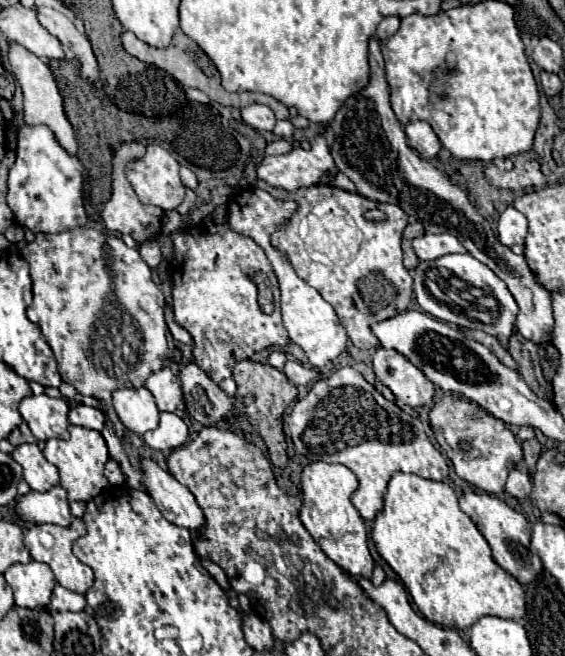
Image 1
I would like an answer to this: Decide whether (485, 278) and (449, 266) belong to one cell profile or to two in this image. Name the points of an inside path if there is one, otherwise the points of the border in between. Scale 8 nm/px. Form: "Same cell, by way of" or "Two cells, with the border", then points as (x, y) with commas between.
Same cell, by way of (480, 270)

